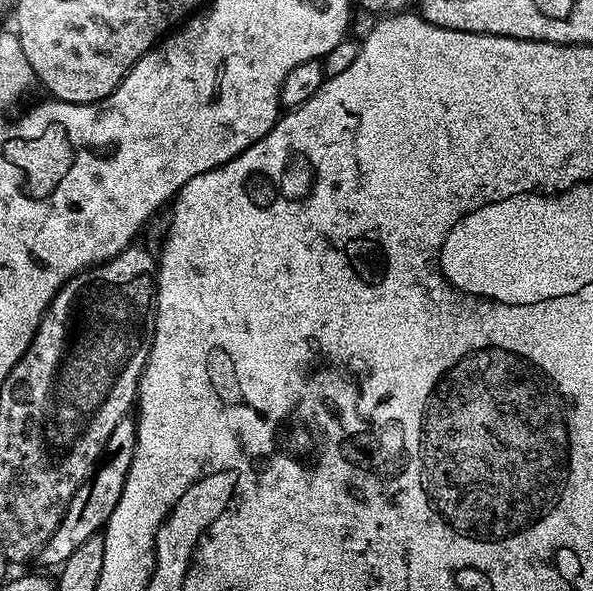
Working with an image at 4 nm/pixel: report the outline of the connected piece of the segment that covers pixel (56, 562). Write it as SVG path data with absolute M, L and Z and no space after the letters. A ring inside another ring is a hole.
M128 414L117 422L113 434L109 434L109 442L103 448L103 454L95 471L87 477L84 484L79 487L77 494L69 502L57 530L53 530L53 538L41 546L37 560L43 563L47 570L58 569L59 565L70 558L79 547L94 536L100 535L107 527L113 510L117 510L117 502L121 502L121 490L125 490L125 478L129 474L129 466L133 466L133 454L137 446L138 423L134 415Z

